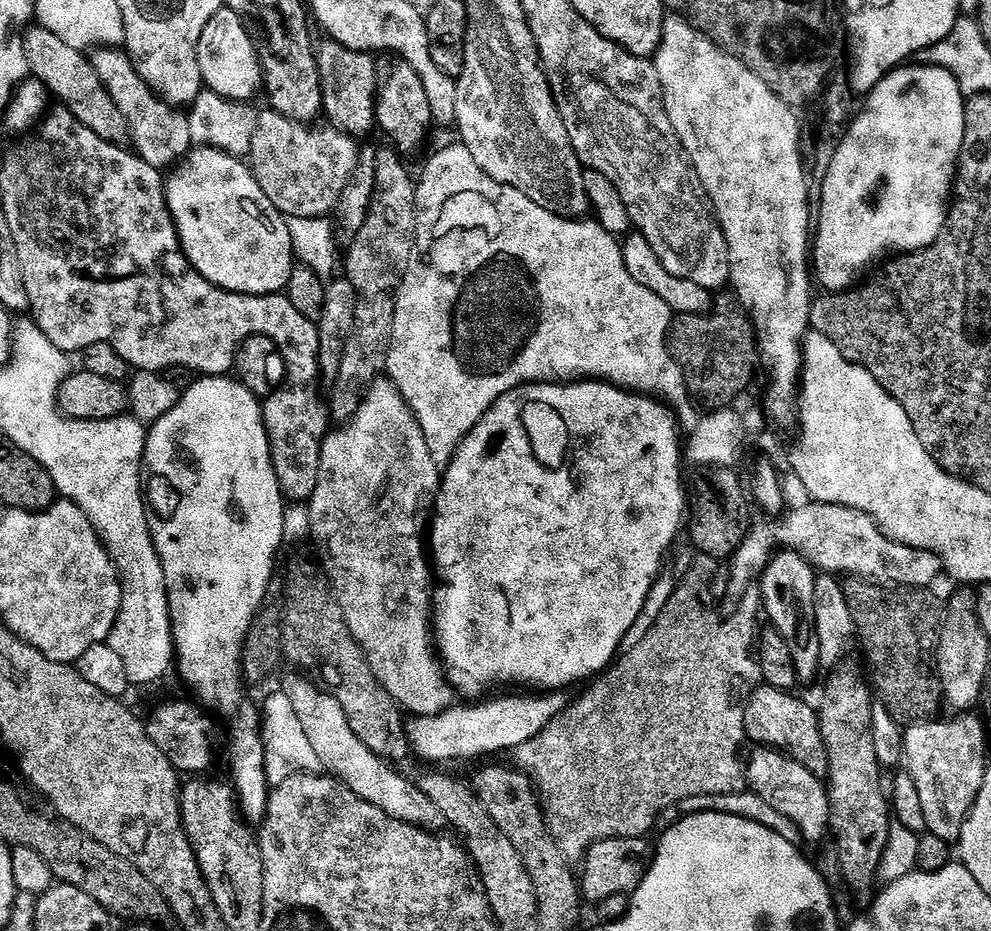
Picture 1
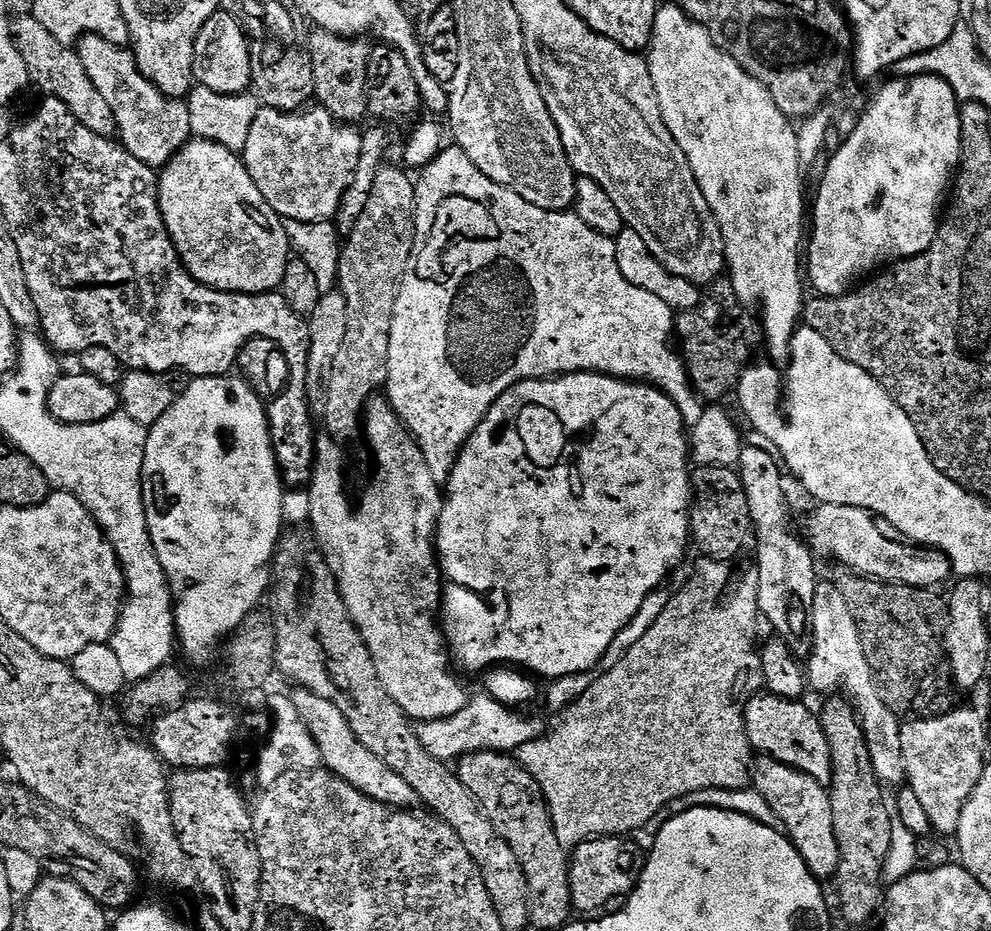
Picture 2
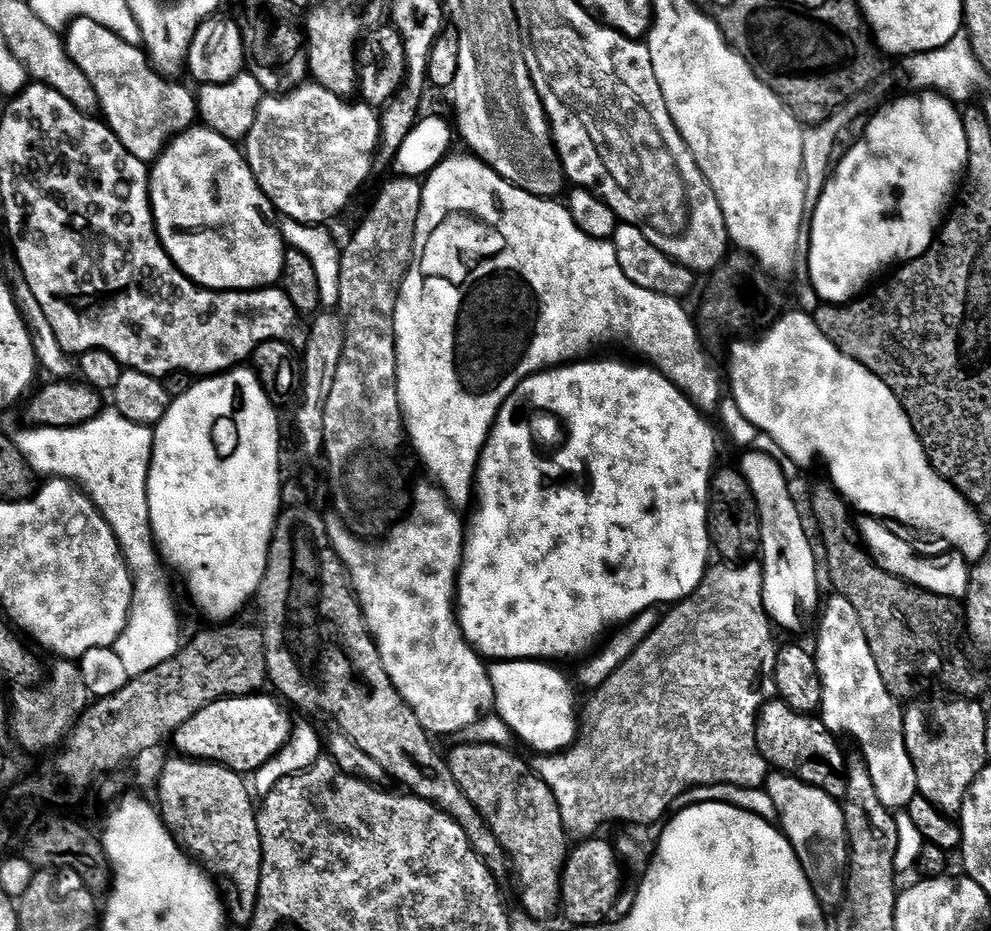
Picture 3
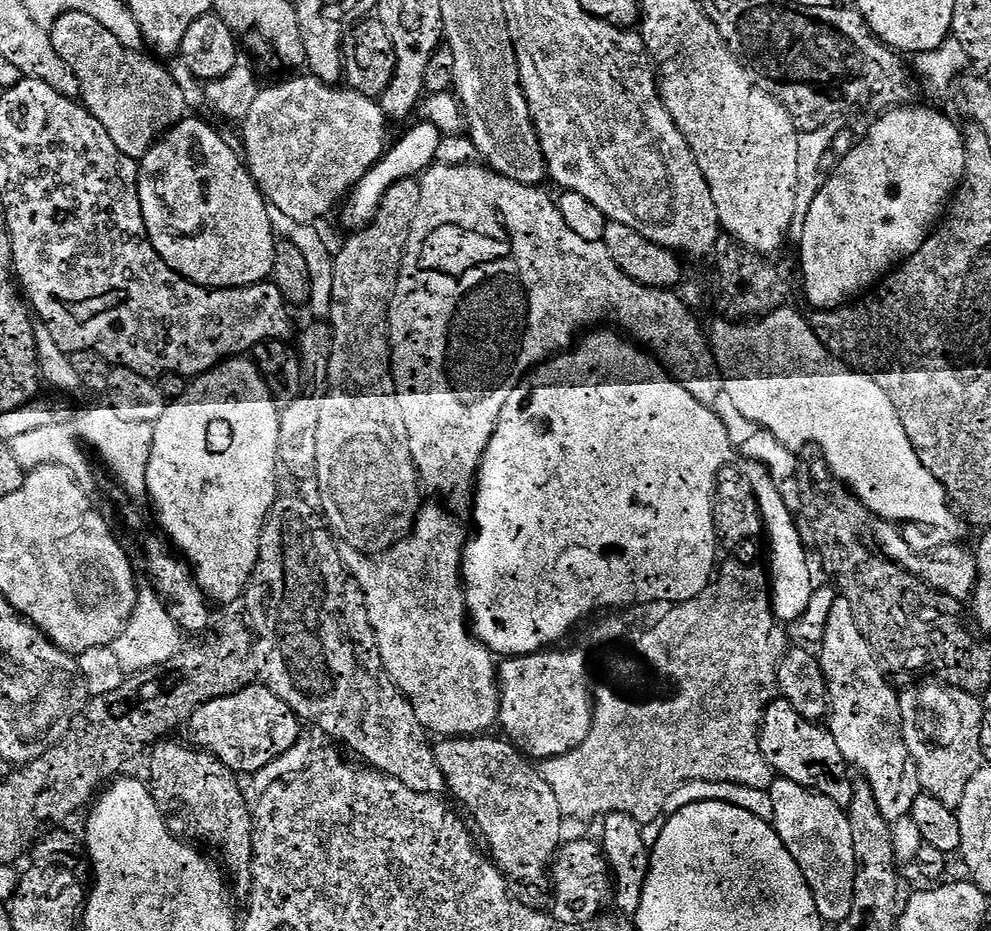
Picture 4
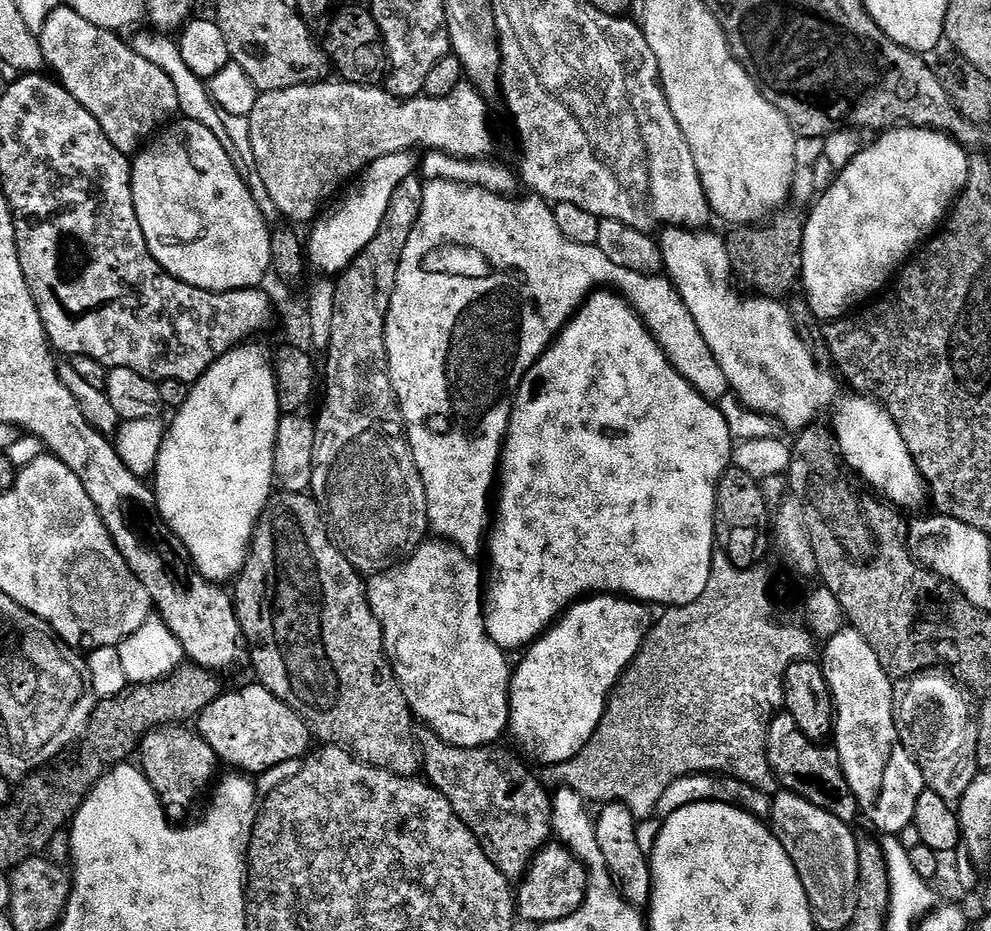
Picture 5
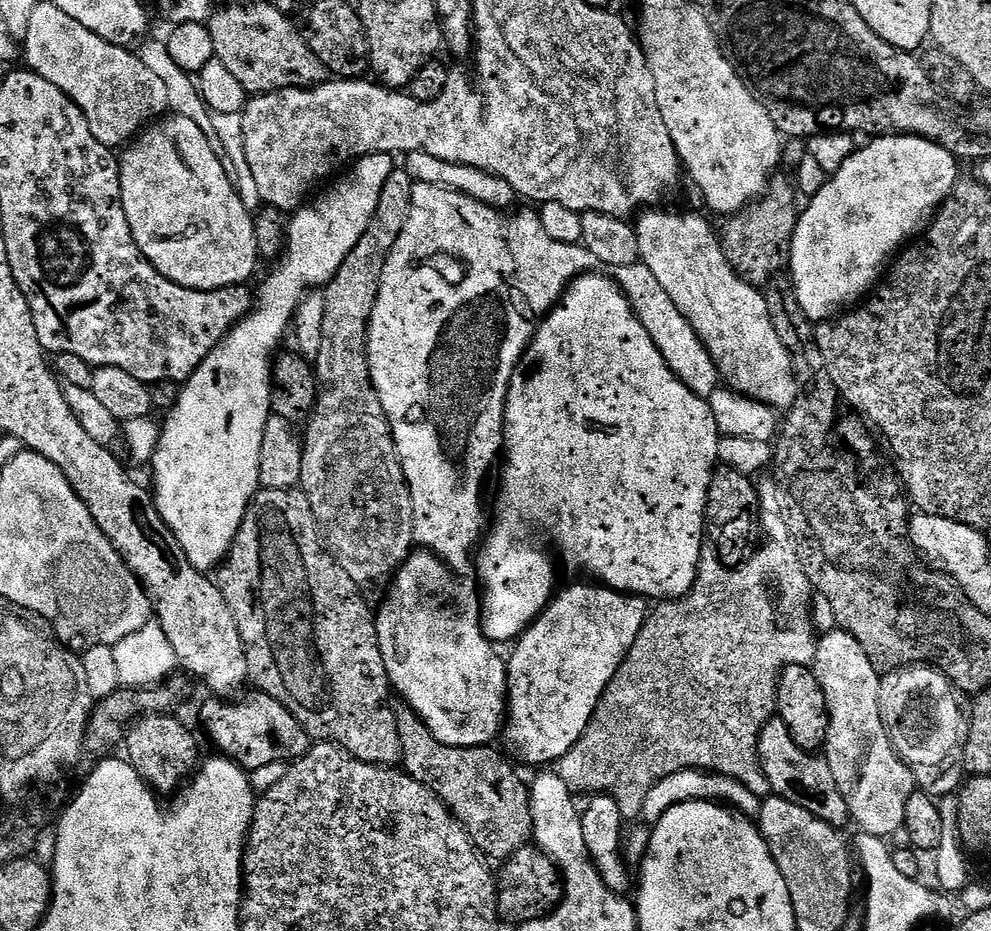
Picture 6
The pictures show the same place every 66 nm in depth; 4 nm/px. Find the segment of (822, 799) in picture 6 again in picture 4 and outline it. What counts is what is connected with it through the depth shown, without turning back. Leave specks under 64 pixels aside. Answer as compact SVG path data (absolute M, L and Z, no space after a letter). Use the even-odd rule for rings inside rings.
M785 702L769 703L764 710L764 719L760 726L760 752L766 758L766 762L772 768L773 773L781 780L789 780L798 786L802 786L811 792L817 792L819 796L830 798L839 808L847 809L852 800L852 780L848 777L850 765L844 760L842 751L828 730L819 728L819 723L808 720Z

